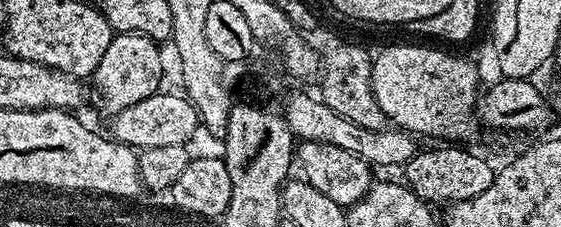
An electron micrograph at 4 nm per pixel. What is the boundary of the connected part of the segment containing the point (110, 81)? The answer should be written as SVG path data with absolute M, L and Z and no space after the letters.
M141 32L115 35L92 77L92 83L98 87L98 96L107 108L107 113L113 114L128 106L136 106L136 102L144 102L144 98L163 87L162 56L158 53L158 48L159 41L143 36Z

